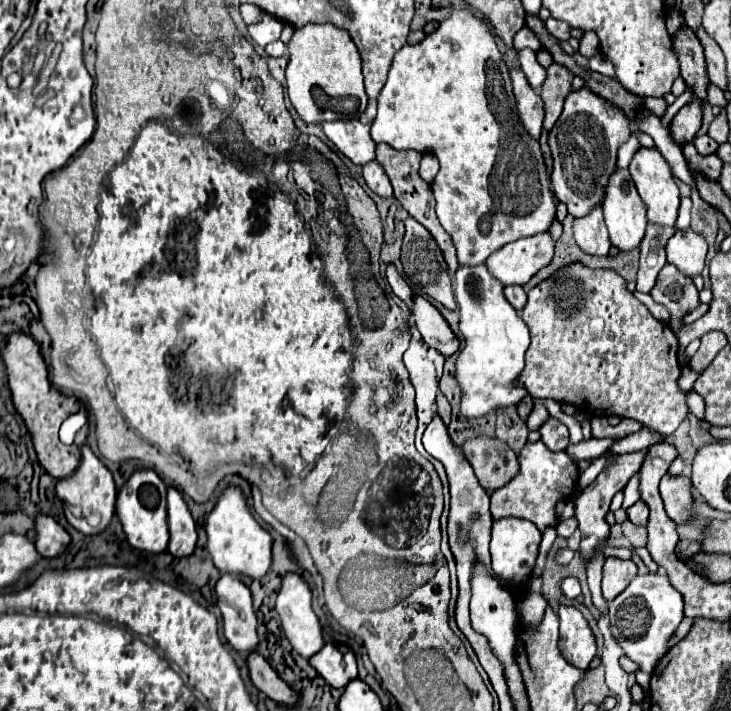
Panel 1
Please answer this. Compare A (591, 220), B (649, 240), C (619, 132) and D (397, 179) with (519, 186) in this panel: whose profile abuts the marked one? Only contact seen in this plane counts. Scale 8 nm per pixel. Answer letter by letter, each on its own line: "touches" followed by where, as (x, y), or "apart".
A: apart
B: apart
C: touches (550, 184)
D: touches (442, 226)

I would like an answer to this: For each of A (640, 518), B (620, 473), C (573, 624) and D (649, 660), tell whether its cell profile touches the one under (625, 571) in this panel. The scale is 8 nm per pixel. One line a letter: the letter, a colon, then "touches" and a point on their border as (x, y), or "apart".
A: apart
B: touches (617, 558)
C: apart
D: touches (623, 589)

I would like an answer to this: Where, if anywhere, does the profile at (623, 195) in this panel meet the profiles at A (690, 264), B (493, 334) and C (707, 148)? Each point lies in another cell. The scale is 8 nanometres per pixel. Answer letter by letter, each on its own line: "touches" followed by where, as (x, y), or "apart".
A: apart
B: apart
C: apart

